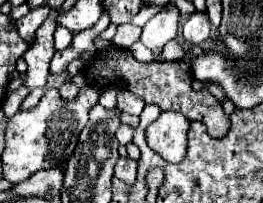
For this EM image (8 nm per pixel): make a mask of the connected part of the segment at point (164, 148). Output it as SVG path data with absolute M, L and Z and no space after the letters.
M162 111L160 117L148 125L148 147L170 163L180 163L186 155L190 121L180 111Z

